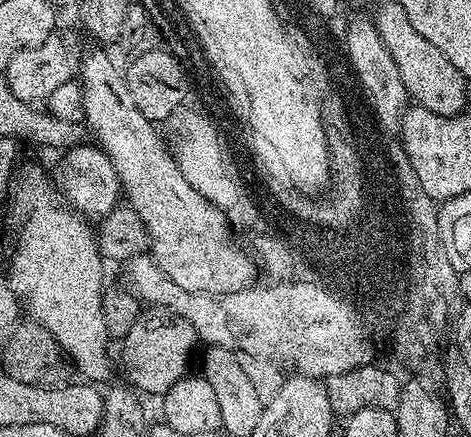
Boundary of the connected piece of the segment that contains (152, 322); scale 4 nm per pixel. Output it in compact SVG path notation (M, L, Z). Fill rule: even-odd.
M148 307L138 315L134 327L122 339L124 345L124 373L127 384L141 394L163 395L182 378L189 376L188 360L192 348L198 345L194 327L166 307Z

